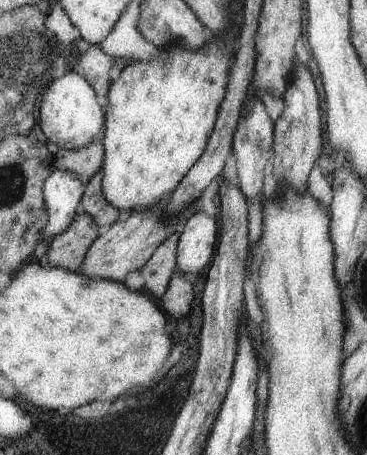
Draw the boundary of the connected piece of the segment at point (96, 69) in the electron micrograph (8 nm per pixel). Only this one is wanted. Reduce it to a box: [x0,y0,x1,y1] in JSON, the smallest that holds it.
[77,45,113,97]

